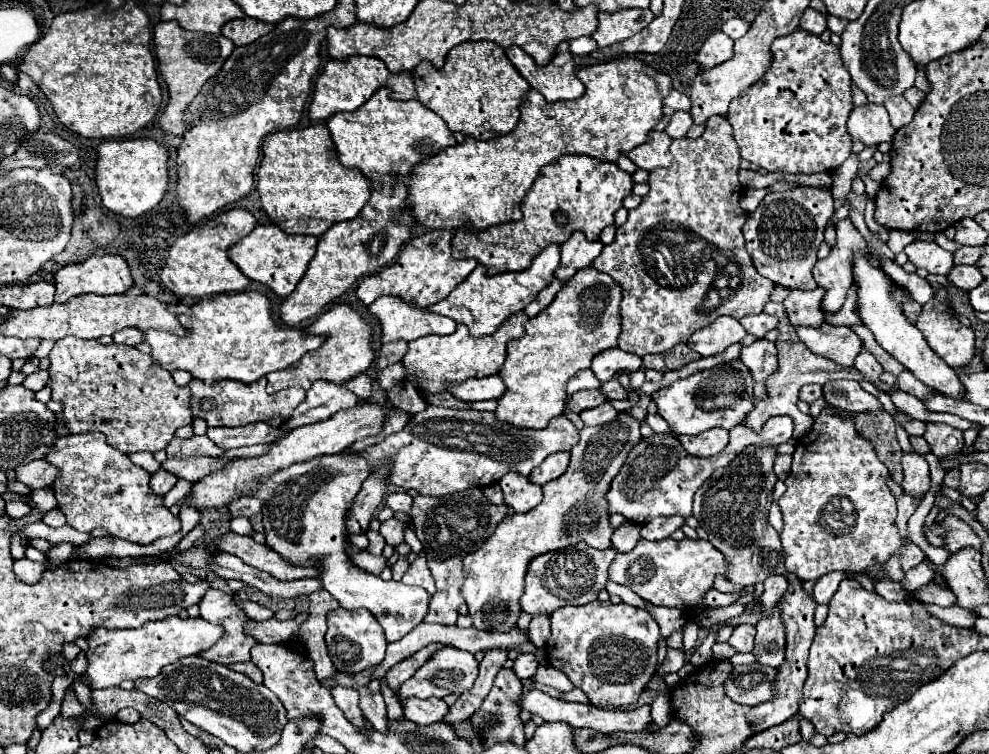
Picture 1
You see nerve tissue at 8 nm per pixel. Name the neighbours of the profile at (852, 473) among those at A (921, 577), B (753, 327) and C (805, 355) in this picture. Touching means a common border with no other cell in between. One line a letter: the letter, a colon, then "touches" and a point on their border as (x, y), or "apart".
A: touches (916, 564)
B: apart
C: touches (808, 430)

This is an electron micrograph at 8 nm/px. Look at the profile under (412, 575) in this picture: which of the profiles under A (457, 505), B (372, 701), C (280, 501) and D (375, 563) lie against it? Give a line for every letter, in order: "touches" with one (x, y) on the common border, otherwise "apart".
A: touches (430, 573)
B: apart
C: touches (417, 585)
D: apart

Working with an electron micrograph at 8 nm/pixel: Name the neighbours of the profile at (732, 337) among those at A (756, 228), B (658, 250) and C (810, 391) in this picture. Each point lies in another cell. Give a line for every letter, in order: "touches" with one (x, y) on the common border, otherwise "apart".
A: apart
B: touches (710, 323)
C: apart

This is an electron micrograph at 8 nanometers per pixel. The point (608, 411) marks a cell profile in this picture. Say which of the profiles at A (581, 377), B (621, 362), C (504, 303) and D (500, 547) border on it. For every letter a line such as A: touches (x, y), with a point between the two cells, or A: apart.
A: apart
B: apart
C: apart
D: touches (603, 423)

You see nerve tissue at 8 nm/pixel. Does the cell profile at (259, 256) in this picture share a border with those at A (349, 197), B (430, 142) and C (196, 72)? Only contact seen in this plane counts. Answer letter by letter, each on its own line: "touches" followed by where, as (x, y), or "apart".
A: touches (292, 234)
B: touches (305, 271)
C: apart

